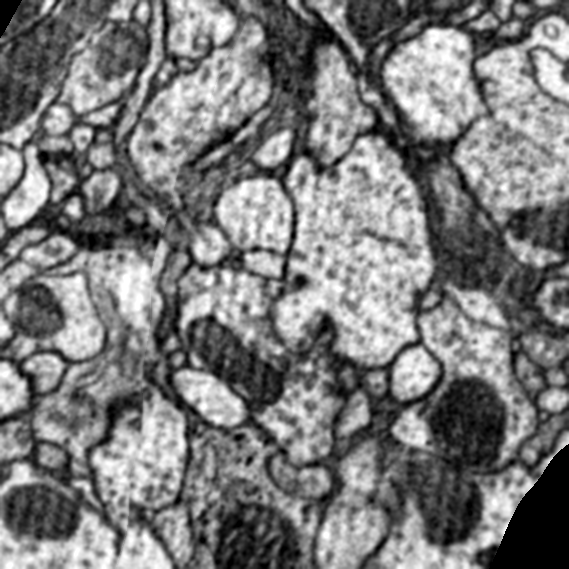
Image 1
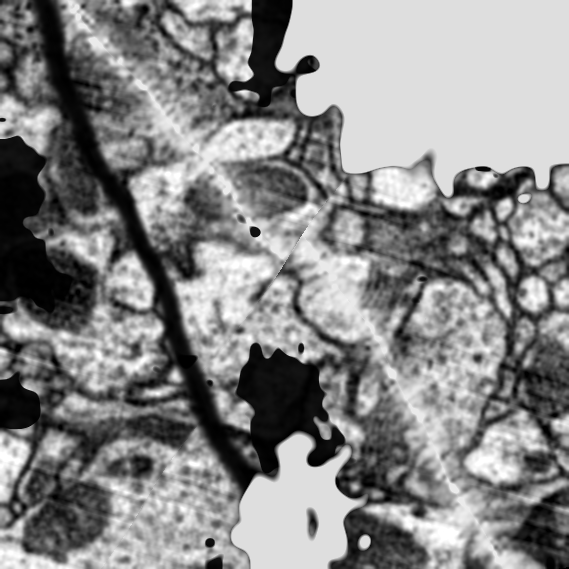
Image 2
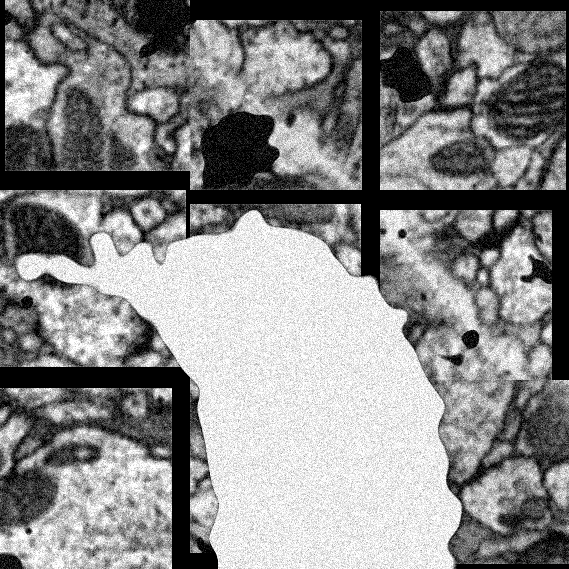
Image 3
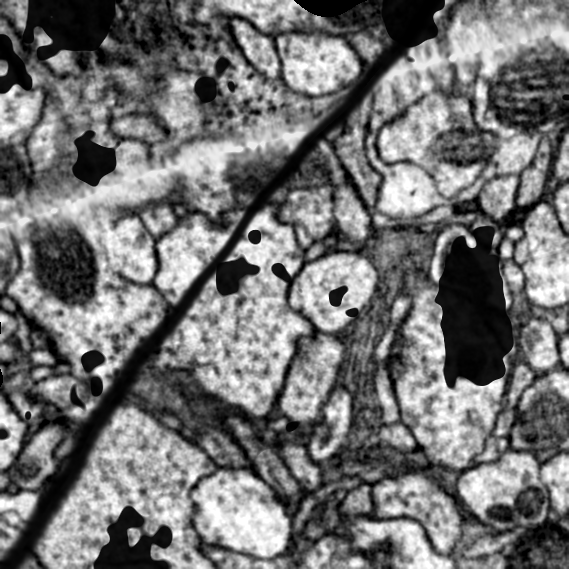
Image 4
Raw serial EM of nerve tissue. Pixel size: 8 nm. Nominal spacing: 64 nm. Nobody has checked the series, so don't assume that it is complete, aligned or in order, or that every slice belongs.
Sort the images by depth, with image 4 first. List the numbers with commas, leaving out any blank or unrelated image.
4, 3, 2, 1

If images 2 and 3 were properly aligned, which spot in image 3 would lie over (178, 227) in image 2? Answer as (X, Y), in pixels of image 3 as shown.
(199, 213)

